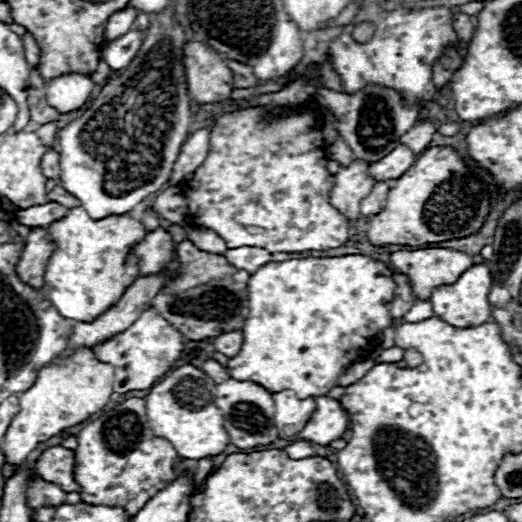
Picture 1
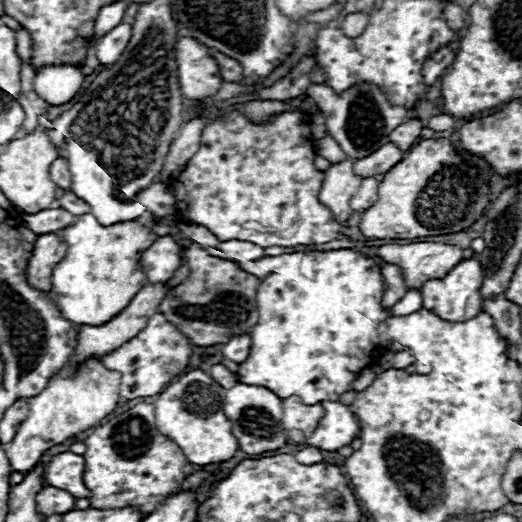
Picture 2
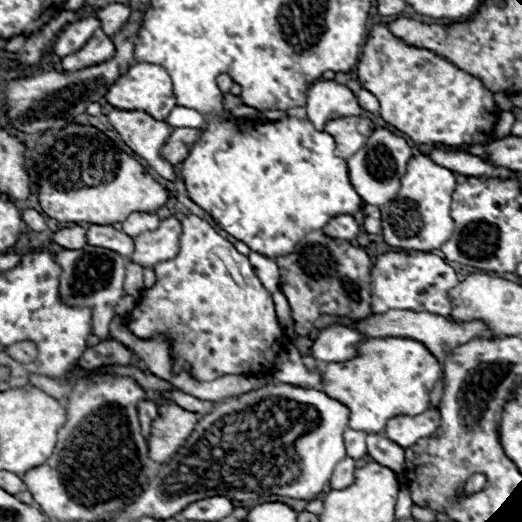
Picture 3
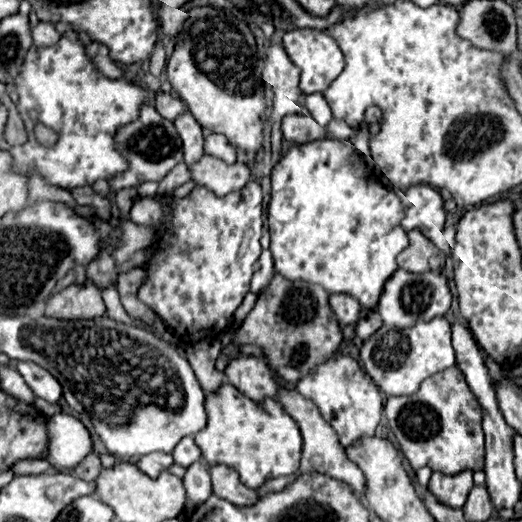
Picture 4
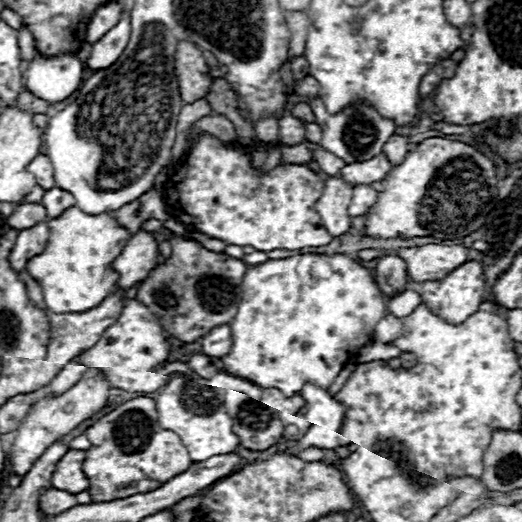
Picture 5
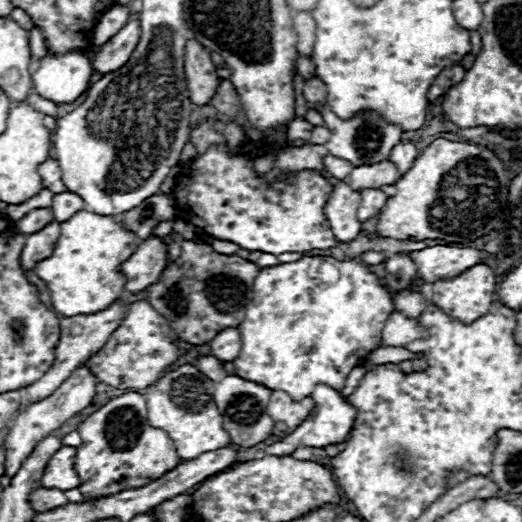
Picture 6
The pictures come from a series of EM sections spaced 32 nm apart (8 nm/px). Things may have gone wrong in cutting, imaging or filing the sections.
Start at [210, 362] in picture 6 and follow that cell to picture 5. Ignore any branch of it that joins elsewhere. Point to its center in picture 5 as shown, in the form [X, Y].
[201, 364]

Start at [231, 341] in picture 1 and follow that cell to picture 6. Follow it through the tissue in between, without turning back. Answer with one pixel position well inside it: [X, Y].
[226, 345]

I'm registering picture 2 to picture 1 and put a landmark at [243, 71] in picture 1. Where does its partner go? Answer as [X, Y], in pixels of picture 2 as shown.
[234, 65]

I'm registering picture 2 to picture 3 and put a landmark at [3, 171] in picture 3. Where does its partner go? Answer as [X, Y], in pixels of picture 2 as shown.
[498, 135]

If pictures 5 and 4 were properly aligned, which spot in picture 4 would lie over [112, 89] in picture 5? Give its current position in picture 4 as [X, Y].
[83, 385]

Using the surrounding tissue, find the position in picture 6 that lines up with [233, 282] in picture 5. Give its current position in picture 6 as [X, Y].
[243, 285]

